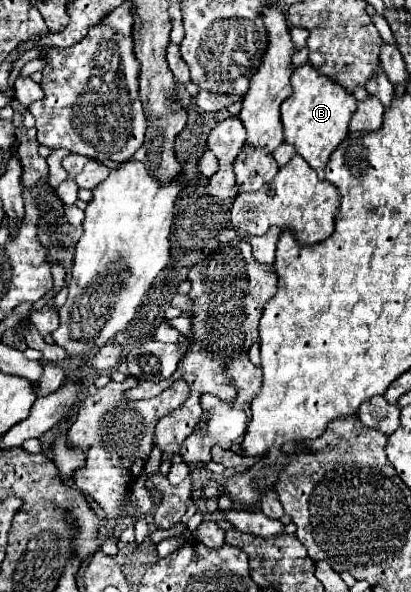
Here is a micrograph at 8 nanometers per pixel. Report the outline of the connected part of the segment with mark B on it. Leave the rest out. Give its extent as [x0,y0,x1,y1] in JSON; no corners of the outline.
[281,63,357,179]

